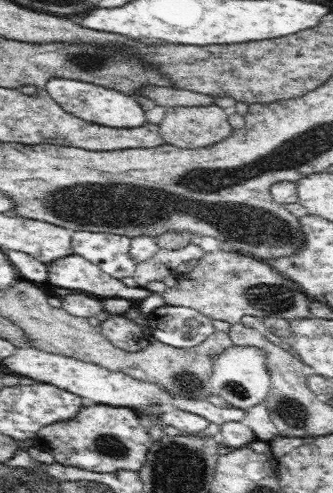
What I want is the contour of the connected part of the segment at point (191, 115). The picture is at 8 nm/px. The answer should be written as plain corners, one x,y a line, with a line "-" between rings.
218,105
175,106
166,108
166,116
159,124
160,136
164,142
180,148
204,148
227,139
234,131
228,123
229,111

